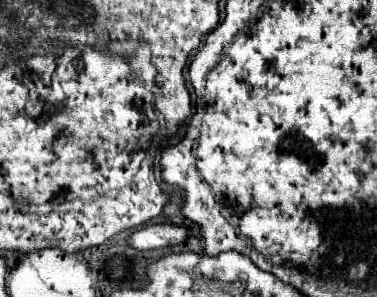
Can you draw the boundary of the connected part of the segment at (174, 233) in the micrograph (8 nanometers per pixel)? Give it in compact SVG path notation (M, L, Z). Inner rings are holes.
M149 225L143 227L127 239L127 245L139 251L149 251L149 249L163 249L171 245L179 245L187 239L189 231L185 227L177 225Z

